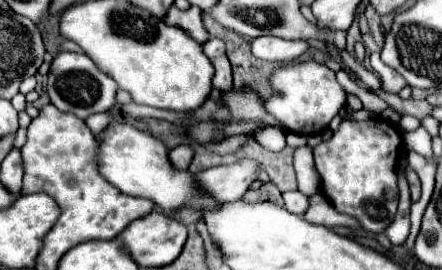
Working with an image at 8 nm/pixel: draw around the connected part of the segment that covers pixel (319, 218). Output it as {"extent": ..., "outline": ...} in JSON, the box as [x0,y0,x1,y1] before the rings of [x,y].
{"extent":[303,194,361,230],"outline":[[[315,194],[311,196],[311,206],[309,210],[303,214],[303,218],[311,224],[321,224],[321,226],[327,226],[327,228],[333,228],[333,226],[347,226],[351,230],[361,230],[359,222],[353,218],[353,216],[347,216],[347,214],[341,214],[337,212],[321,194]]]}

